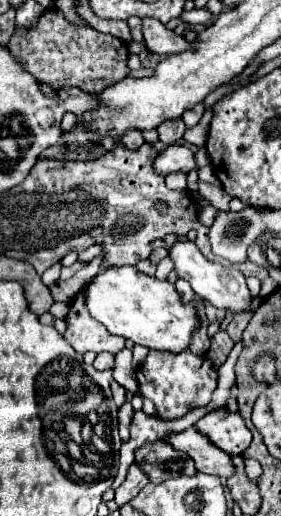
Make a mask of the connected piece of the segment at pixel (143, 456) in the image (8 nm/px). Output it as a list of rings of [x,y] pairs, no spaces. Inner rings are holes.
[[[166,441],[146,443],[134,451],[134,463],[148,475],[152,483],[162,483],[180,475],[194,475],[194,463],[184,453],[174,451]]]

